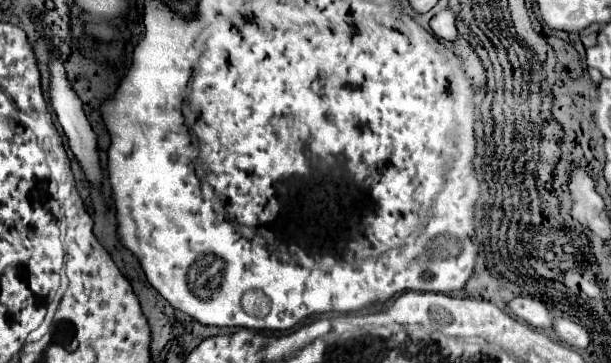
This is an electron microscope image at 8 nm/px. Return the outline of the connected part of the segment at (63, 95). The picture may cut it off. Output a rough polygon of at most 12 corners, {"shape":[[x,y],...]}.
{"shape":[[51,61],[51,103],[87,179],[101,183],[83,103]]}

